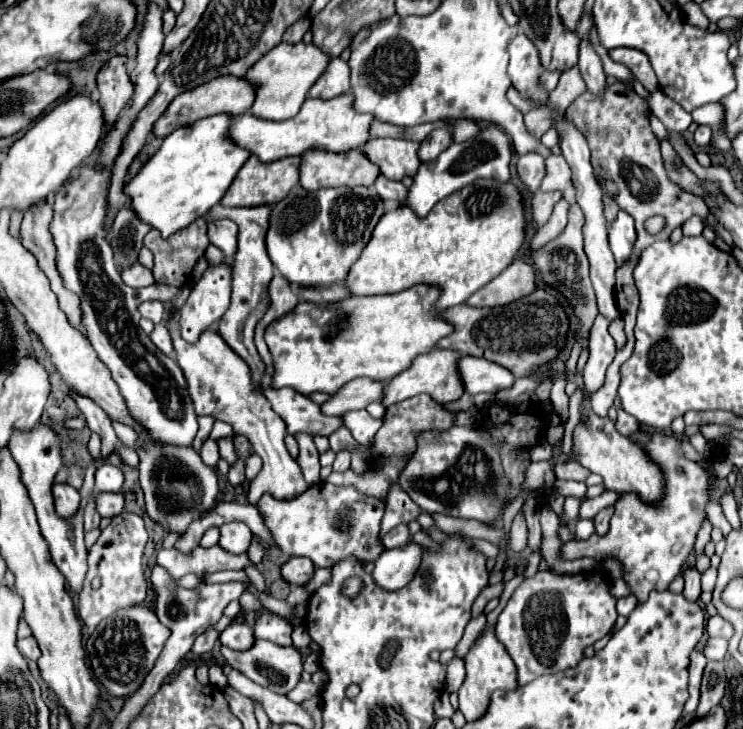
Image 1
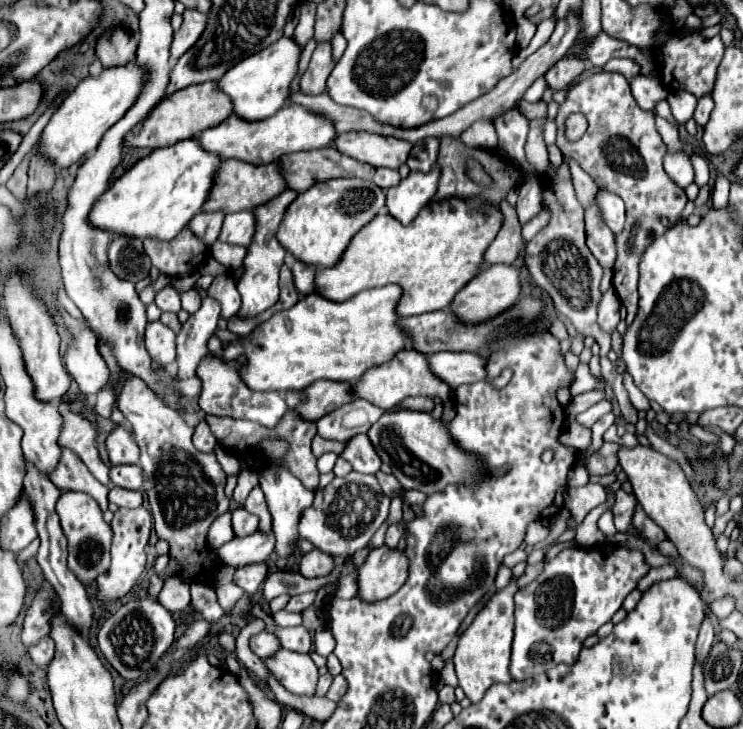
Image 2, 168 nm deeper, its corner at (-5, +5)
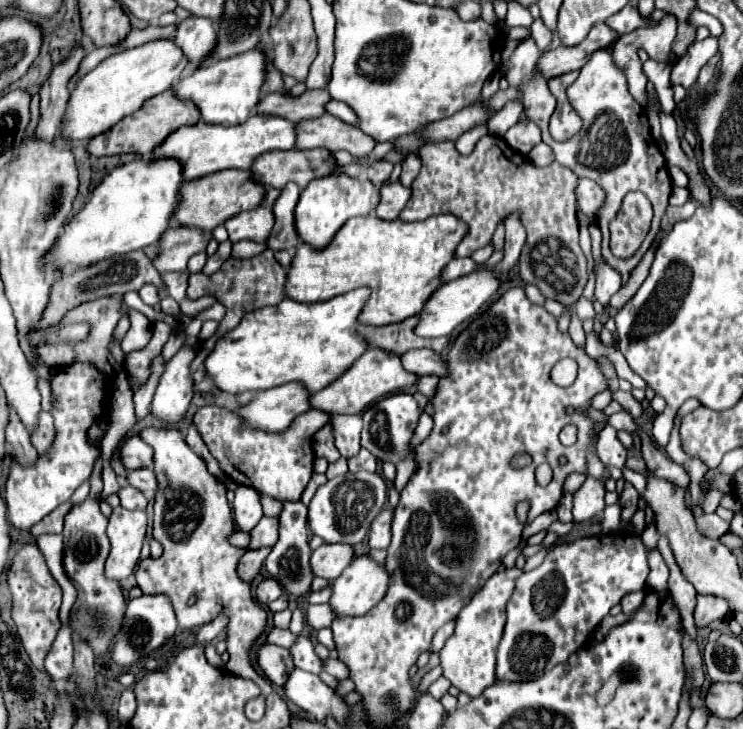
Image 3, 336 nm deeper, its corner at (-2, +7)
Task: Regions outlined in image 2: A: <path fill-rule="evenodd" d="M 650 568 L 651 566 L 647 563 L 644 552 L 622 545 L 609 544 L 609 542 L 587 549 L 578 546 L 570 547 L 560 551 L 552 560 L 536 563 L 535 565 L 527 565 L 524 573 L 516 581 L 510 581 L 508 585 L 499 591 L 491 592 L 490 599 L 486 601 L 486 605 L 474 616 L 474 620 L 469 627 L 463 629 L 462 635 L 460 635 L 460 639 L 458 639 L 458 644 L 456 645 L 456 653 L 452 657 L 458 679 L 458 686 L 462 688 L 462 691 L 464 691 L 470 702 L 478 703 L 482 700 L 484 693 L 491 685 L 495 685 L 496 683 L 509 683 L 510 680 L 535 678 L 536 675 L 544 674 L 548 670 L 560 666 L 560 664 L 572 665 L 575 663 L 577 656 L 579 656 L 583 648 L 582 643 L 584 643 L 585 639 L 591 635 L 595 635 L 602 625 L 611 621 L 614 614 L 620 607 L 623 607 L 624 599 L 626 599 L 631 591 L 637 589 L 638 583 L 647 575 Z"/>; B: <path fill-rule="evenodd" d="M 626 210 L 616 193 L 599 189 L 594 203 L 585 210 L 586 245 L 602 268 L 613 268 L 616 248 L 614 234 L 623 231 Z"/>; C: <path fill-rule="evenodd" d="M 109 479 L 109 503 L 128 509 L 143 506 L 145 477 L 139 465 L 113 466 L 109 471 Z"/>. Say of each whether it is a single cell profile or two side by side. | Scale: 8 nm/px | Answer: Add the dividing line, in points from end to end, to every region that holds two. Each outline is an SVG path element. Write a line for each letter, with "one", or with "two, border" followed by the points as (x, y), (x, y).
A: two, border (546, 561), (540, 572), (512, 597), (514, 627), (508, 663), (508, 674), (511, 679)
B: two, border (594, 202), (600, 219), (614, 233)
C: two, border (110, 486), (117, 485), (143, 491)

